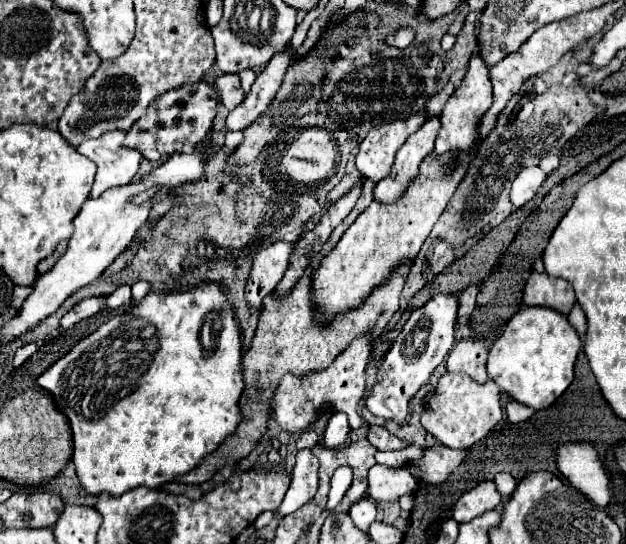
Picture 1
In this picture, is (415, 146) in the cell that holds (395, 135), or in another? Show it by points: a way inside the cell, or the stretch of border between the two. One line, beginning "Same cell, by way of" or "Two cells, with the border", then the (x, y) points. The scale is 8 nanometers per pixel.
Two cells, with the border (377, 182), (384, 180), (384, 177), (388, 176), (400, 147), (408, 140), (412, 133), (415, 133), (422, 126), (422, 123), (429, 116)

